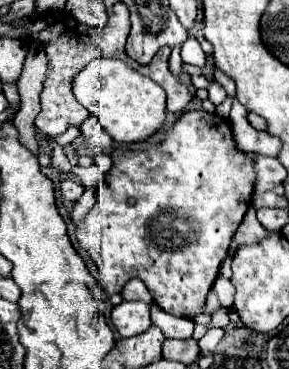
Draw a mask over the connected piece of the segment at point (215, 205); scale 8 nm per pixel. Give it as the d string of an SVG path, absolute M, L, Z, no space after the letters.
M204 109L188 111L174 123L166 139L150 151L112 149L112 167L102 177L96 205L76 229L76 239L98 267L98 285L106 295L120 293L128 279L138 277L148 287L156 305L176 317L202 313L206 295L218 277L218 267L228 255L228 245L244 219L254 193L254 153L238 149L230 123Z

